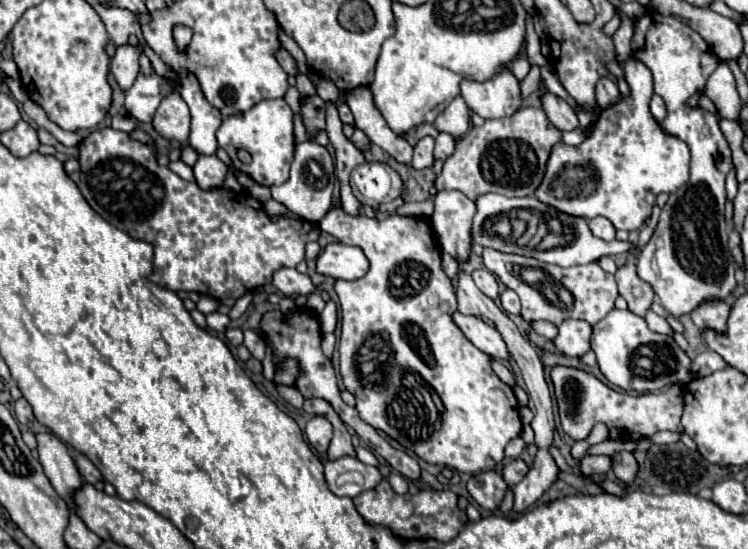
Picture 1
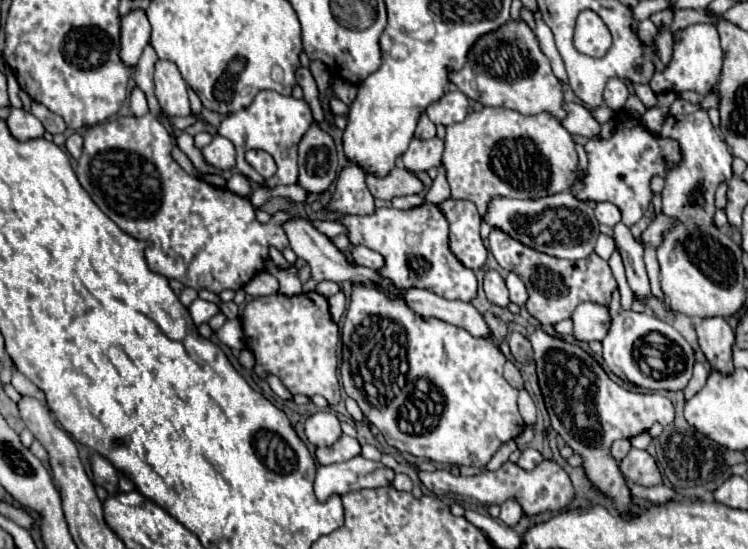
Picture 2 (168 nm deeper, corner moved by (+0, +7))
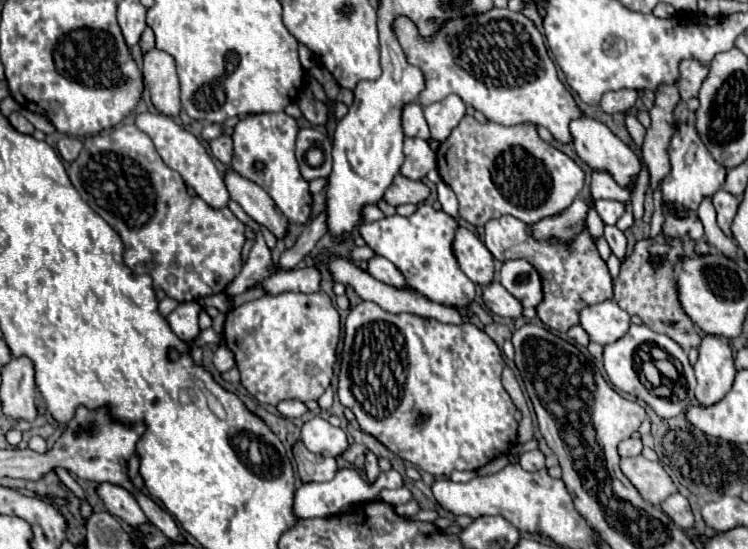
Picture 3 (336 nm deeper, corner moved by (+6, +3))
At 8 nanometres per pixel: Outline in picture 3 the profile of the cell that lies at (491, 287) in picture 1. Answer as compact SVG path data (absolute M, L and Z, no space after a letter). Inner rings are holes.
M492 280L488 286L482 288L482 298L486 308L498 316L506 318L522 316L522 304L498 280Z

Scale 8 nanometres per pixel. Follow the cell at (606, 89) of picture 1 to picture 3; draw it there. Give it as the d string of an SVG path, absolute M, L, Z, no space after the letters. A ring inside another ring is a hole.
M610 90L602 96L602 110L608 114L616 114L616 112L626 112L634 106L636 102L636 90Z

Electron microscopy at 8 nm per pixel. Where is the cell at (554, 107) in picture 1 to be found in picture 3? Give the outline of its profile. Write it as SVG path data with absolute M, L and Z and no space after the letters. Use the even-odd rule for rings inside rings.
M580 116L574 118L570 122L570 134L572 134L572 148L576 150L576 154L594 170L608 170L612 172L614 180L620 186L630 186L632 180L638 176L640 172L640 162L638 156L632 152L632 148L628 144L624 144L618 136L614 136L602 122L590 118L590 116Z

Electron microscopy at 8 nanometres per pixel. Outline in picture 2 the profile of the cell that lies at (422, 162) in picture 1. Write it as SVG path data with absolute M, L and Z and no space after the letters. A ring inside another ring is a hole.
M422 112L420 120L418 120L418 126L416 126L416 138L422 138L422 140L428 140L428 138L434 138L436 136L436 126L430 122L430 118Z

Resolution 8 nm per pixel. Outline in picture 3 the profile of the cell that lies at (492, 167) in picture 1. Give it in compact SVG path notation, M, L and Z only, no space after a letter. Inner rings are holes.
M464 116L460 124L450 132L450 136L438 148L438 174L454 190L460 202L460 218L474 226L484 226L492 218L510 214L522 222L536 222L546 216L554 216L572 204L584 186L582 168L568 158L564 152L544 142L538 136L536 124L516 124L502 126L498 122L480 124L474 116Z

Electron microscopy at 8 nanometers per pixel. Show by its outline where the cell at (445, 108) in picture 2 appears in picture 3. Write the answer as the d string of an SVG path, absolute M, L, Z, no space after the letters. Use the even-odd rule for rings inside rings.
M446 96L440 102L434 102L424 108L426 122L430 126L430 136L436 140L446 140L452 128L460 122L460 118L466 114L466 106L460 100L460 96Z

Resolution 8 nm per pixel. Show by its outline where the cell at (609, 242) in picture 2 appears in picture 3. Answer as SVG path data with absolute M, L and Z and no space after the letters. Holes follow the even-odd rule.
M590 210L590 212L588 212L586 224L588 224L588 232L590 232L590 236L592 236L594 242L604 236L604 224L602 224L602 220L596 216L596 210Z

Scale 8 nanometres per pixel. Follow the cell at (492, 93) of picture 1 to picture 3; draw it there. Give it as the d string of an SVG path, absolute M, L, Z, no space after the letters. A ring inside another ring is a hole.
M492 8L492 12L484 16L450 20L432 42L420 40L416 26L408 18L396 20L394 28L410 64L416 64L424 72L426 88L418 98L422 106L456 94L488 120L496 120L504 126L524 122L538 124L548 128L556 140L572 142L568 124L582 112L572 94L558 80L542 34L524 14L508 8Z

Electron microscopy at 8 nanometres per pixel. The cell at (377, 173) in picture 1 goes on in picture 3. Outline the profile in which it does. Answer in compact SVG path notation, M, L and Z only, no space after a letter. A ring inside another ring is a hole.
M396 174L392 184L388 186L388 190L384 192L384 200L392 206L400 206L400 204L420 204L428 198L430 194L430 188L422 182L414 182L414 180L408 180L406 176L402 174Z

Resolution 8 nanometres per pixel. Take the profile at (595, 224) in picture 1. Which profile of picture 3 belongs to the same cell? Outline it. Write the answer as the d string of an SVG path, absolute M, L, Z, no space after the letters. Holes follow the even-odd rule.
M596 200L596 212L604 224L616 224L624 214L624 204L616 200Z

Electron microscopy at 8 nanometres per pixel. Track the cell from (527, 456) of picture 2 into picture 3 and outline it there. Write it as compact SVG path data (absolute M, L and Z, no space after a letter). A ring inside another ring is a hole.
M532 450L532 452L526 452L520 456L520 462L518 462L524 470L528 472L534 472L534 470L540 470L544 468L544 454L540 450Z

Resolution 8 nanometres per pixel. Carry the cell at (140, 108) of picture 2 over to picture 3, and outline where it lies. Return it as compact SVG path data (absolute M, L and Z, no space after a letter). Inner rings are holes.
M150 112L138 114L138 116L136 116L136 126L152 138L152 142L154 142L158 154L164 158L164 162L166 162L172 170L180 172L182 178L184 178L184 182L186 182L188 186L192 186L192 188L196 190L196 194L198 194L206 204L212 204L212 208L222 208L222 206L226 206L226 202L228 202L230 196L228 196L224 178L222 178L222 174L216 170L212 158L208 156L206 148L202 146L202 142L200 142L196 136L192 136L190 132L186 132L184 128L180 128L170 116L150 114Z

